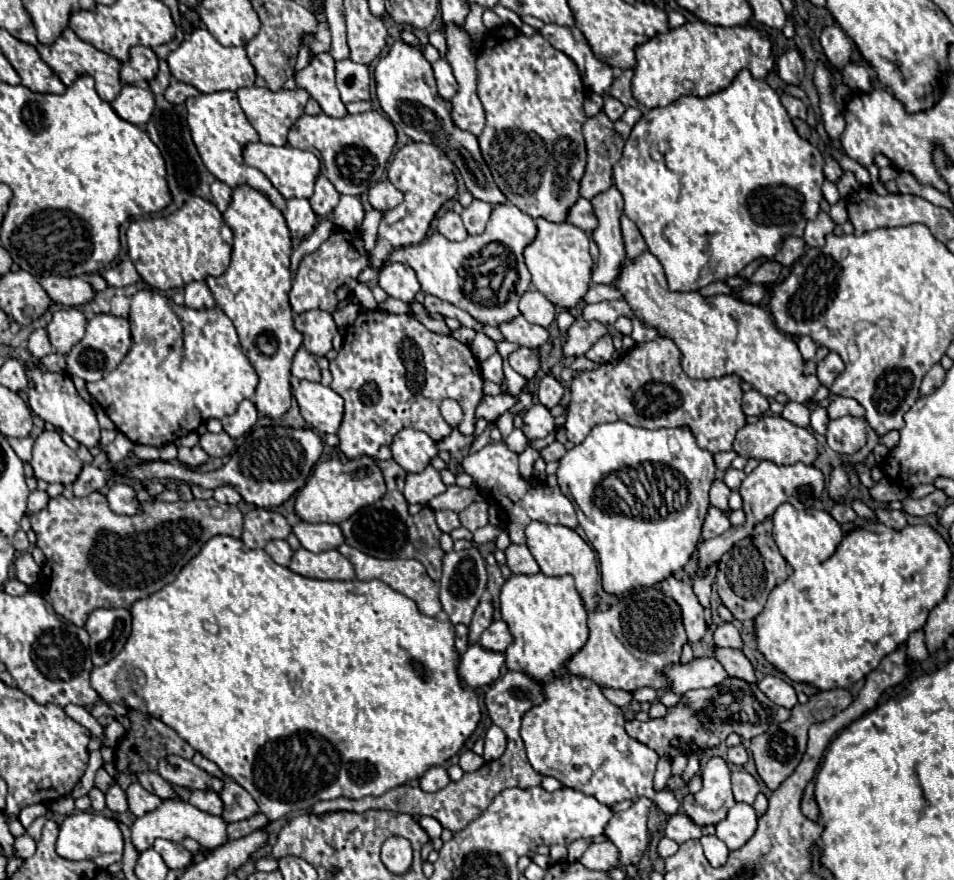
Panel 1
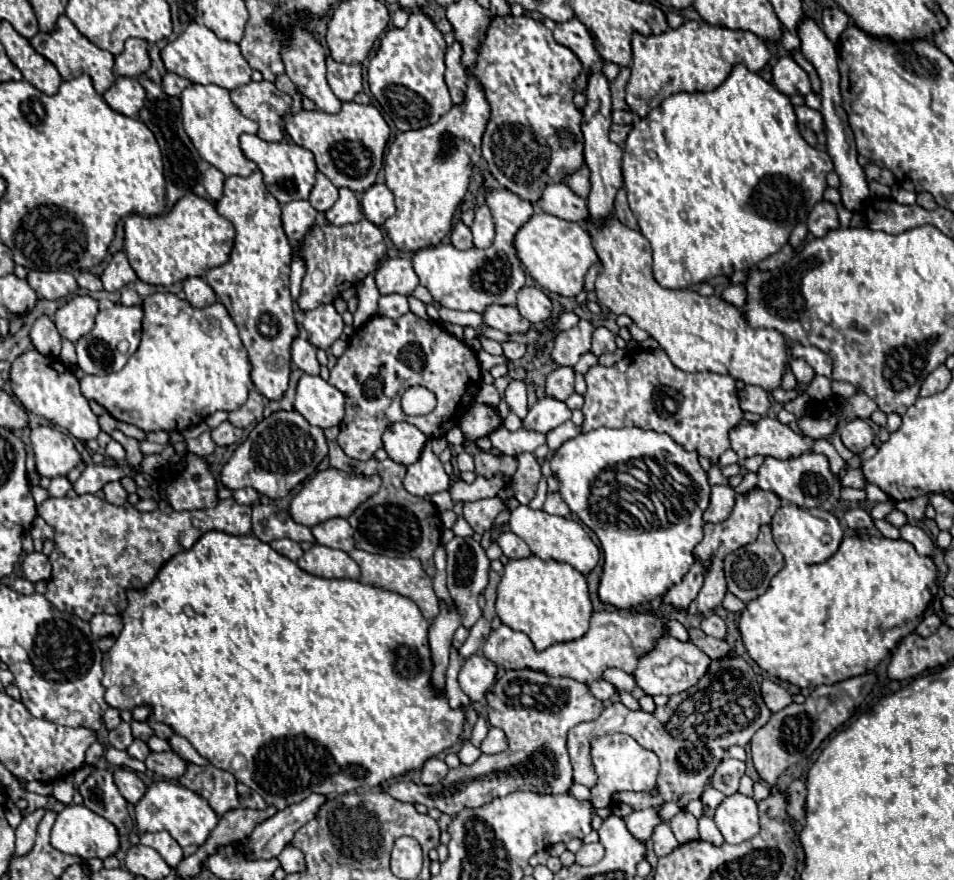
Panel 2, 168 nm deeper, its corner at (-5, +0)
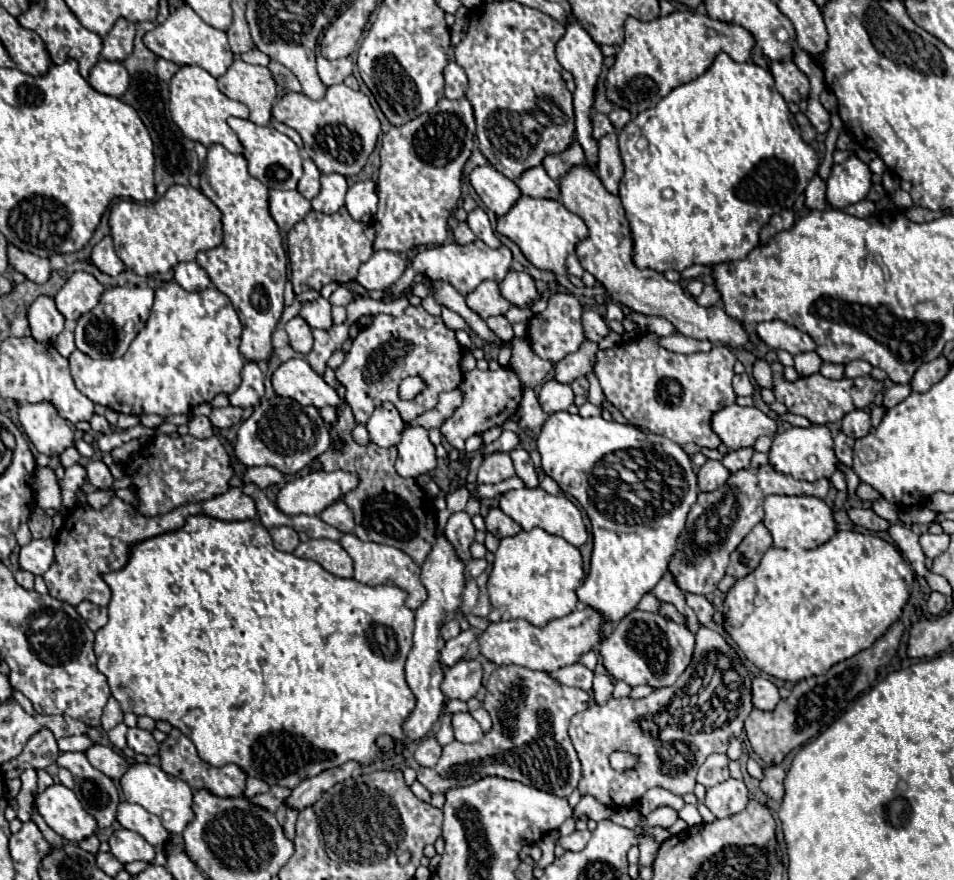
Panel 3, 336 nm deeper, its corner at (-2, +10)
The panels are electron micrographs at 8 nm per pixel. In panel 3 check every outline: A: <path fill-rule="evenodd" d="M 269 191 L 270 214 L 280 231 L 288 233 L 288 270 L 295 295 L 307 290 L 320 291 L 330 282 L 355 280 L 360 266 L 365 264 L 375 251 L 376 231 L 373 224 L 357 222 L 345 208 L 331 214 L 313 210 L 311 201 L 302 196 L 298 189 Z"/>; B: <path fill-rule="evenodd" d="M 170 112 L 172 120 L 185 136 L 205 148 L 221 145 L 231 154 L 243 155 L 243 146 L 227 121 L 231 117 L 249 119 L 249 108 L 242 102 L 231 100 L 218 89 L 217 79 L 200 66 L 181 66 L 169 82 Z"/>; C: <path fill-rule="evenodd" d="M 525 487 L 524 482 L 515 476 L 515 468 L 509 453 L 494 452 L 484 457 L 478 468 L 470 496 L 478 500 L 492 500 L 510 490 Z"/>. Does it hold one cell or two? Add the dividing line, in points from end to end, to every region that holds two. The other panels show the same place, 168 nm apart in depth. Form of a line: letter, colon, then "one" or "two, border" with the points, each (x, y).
A: two, border (312, 209), (299, 220), (288, 233)
B: one
C: two, border (514, 476), (496, 483), (474, 485)

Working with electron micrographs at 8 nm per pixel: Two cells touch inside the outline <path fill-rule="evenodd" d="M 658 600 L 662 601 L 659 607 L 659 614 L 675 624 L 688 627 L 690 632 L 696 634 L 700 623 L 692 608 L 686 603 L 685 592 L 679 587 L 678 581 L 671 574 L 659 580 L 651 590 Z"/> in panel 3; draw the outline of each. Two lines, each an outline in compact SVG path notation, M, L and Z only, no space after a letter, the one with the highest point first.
M671 574L659 580L658 584L655 584L654 589L651 590L656 595L658 600L673 604L677 608L680 614L686 617L687 627L690 632L696 634L700 628L700 623L696 617L692 608L686 603L685 592L679 587L678 581Z
M662 602L662 605L659 607L659 614L668 620L672 620L675 624L687 627L686 617L680 614L673 604Z

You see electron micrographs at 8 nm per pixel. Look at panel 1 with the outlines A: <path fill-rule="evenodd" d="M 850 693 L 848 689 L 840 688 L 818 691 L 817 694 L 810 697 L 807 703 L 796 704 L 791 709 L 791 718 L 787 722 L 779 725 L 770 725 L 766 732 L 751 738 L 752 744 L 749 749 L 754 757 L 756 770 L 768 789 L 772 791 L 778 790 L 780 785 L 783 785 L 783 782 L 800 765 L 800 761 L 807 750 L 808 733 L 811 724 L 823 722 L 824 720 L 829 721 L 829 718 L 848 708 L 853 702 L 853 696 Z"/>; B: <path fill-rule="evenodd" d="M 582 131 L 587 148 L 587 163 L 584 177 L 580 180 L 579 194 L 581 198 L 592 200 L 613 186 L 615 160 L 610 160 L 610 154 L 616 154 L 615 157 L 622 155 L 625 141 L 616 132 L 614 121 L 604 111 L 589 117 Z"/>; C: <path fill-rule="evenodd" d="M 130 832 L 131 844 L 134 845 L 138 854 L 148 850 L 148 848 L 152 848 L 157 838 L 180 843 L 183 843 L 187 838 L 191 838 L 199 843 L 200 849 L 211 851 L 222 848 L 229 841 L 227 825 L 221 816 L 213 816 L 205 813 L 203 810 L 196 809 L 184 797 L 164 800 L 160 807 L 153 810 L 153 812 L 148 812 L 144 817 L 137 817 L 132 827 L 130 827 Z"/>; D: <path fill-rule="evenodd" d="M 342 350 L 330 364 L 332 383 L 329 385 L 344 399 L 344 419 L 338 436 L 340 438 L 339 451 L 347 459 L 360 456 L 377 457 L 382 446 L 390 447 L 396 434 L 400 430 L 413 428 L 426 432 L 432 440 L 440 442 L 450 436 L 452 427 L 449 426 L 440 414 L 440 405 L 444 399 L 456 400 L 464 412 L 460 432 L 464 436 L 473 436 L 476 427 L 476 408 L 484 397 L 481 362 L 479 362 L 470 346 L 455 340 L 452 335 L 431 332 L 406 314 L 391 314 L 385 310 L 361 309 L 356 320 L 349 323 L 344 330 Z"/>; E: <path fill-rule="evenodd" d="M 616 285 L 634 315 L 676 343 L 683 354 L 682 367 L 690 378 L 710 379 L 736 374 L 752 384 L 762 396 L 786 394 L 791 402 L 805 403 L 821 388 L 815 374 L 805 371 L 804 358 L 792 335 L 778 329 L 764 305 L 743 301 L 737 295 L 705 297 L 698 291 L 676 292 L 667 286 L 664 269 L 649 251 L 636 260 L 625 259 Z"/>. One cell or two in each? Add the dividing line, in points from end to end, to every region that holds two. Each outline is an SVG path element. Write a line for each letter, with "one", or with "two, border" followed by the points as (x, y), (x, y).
A: one
B: one
C: one
D: one
E: one

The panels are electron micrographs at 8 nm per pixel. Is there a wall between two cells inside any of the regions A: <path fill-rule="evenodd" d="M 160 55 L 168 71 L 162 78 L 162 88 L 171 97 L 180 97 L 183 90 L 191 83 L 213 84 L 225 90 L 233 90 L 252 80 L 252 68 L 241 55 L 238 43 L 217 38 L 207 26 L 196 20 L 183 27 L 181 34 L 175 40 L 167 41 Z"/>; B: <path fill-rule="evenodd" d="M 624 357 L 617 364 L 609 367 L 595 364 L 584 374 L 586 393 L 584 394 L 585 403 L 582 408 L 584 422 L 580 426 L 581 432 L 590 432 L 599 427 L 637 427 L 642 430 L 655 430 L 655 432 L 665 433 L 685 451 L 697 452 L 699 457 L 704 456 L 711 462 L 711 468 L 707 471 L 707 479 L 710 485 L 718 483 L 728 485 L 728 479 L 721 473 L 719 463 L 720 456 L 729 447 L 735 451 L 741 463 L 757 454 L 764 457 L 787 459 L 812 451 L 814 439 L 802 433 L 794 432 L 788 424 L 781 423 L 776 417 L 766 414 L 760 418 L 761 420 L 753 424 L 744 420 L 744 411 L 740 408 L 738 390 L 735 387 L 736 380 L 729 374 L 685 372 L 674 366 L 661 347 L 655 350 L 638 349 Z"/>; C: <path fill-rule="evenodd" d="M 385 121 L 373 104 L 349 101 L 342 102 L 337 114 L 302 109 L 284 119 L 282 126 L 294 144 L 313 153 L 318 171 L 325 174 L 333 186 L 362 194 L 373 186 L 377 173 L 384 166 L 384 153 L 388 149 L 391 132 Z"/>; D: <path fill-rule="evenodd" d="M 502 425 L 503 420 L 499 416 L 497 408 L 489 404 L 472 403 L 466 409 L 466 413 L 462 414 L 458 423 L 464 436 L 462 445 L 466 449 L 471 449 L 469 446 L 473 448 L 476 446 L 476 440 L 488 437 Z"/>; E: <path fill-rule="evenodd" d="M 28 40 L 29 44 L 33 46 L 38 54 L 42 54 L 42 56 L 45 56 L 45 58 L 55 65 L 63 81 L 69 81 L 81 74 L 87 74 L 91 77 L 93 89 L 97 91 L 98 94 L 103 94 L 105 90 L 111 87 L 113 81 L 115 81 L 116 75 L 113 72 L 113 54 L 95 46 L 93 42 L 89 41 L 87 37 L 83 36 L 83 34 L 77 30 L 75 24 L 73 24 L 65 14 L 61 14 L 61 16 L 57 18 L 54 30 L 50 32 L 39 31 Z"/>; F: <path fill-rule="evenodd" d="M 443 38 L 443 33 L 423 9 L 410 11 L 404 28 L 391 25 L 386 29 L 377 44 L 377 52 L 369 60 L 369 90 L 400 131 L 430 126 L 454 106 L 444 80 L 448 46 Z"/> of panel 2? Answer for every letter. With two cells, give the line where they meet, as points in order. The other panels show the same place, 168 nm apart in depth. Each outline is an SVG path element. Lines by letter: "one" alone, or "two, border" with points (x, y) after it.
A: two, border (168, 71), (186, 77), (191, 82)
B: two, border (743, 419), (728, 432), (730, 446)
C: one
D: one
E: one
F: one

